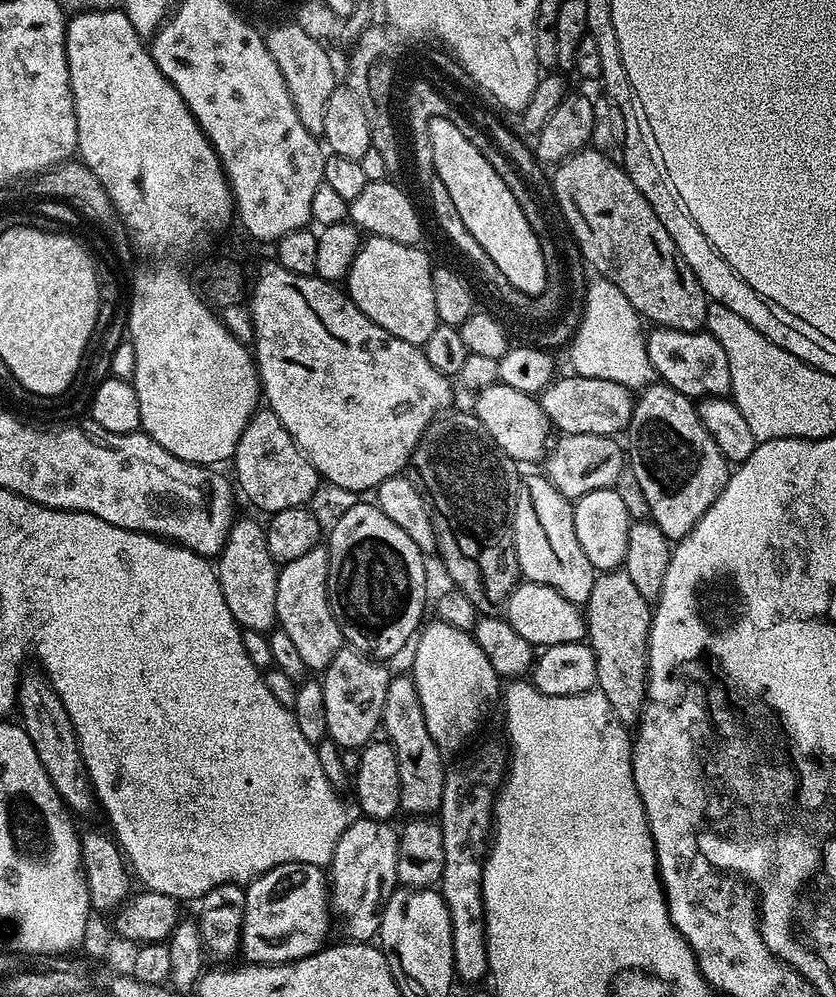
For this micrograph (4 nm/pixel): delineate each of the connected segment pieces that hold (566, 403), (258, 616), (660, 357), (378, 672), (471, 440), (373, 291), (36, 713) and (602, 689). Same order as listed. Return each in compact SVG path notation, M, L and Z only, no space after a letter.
M561 375L539 393L538 399L553 429L563 435L604 435L623 433L633 414L635 399L631 389L609 379Z
M237 519L214 567L222 586L222 598L226 598L226 606L230 606L230 614L234 614L236 623L249 632L268 634L277 627L278 565L270 558L264 529L265 525L256 520Z
M656 326L647 333L646 339L652 369L663 383L674 390L693 398L728 396L731 393L730 358L726 358L722 342L718 342L711 332L687 332Z
M344 646L338 654L334 654L330 666L323 669L327 739L331 740L337 748L361 749L381 731L386 690L393 678L393 673L388 672L388 667L387 663L373 660L372 657L357 652L351 646Z
M445 411L430 421L412 452L410 464L416 467L415 479L430 505L432 525L436 531L436 552L453 580L451 583L473 603L481 617L500 616L507 609L510 594L521 579L516 539L512 533L512 513L516 510L522 472L519 472L517 461L496 445L486 426L482 426L471 411L456 411Z
M368 236L363 241L346 277L348 297L382 330L406 342L423 346L440 323L434 310L434 261L415 244L399 244L390 238Z
M25 671L20 677L16 689L18 712L20 708L18 720L26 730L30 742L34 742L34 750L38 750L38 762L42 762L50 782L54 782L54 790L58 790L68 811L77 817L84 816L91 808L97 807L97 802L80 753L76 731L70 722L70 714L66 714L66 706L62 706L62 698L53 690L48 677L36 672Z
M623 570L599 573L586 605L586 642L594 650L598 662L598 692L607 698L611 712L626 726L639 725L648 695L648 631L652 625L652 609L653 605L646 598L642 598L634 582L630 582L630 574Z

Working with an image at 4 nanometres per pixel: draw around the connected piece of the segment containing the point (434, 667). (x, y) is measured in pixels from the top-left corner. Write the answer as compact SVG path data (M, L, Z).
M433 619L433 624L425 623L414 640L412 652L412 669L410 675L418 690L418 702L422 702L422 714L426 718L426 730L434 738L434 746L445 754L460 754L465 751L464 740L468 740L484 724L488 711L497 707L502 696L502 677L490 666L490 658L482 654L475 635L471 631L456 629L446 622Z

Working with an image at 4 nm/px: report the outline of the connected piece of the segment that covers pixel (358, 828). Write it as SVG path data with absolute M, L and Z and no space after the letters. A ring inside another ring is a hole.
M367 818L353 819L334 846L330 865L330 903L333 913L344 923L349 941L372 942L380 930L380 911L398 887L397 829L391 823Z

